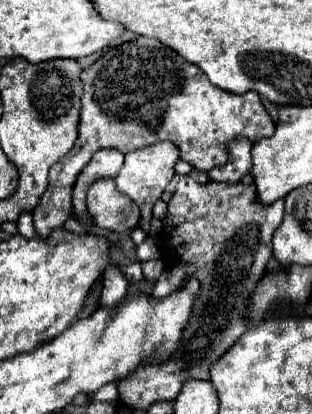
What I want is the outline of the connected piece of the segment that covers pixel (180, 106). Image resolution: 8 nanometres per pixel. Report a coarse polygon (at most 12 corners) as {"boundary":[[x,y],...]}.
{"boundary":[[153,38],[81,72],[79,138],[33,210],[43,240],[71,216],[101,148],[169,140],[193,168],[275,132]]}

